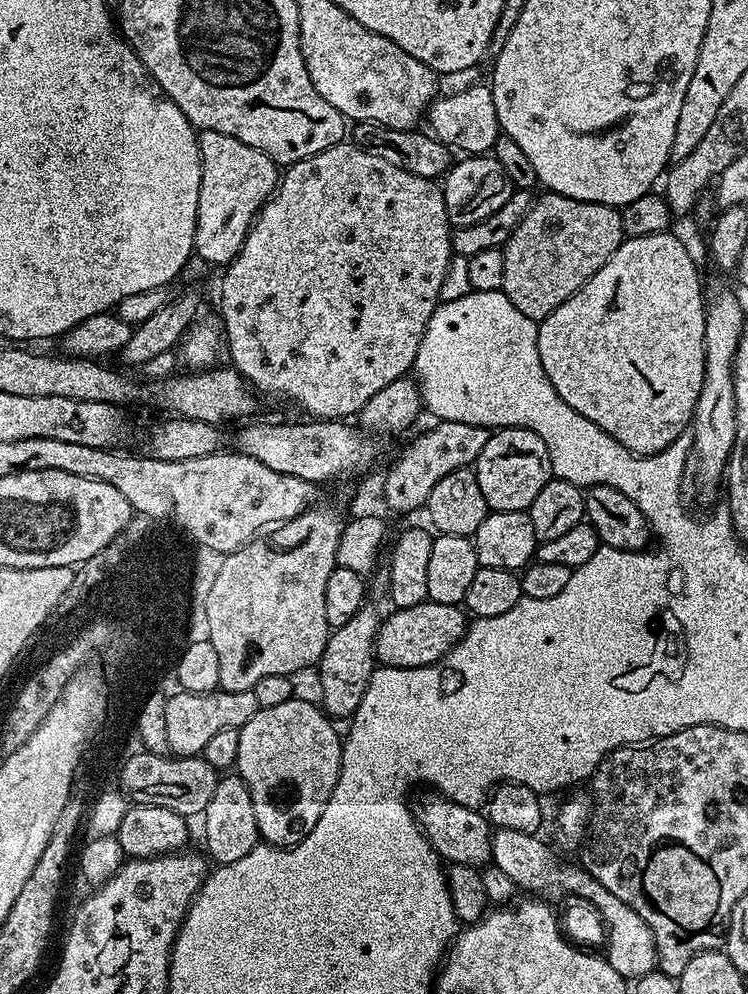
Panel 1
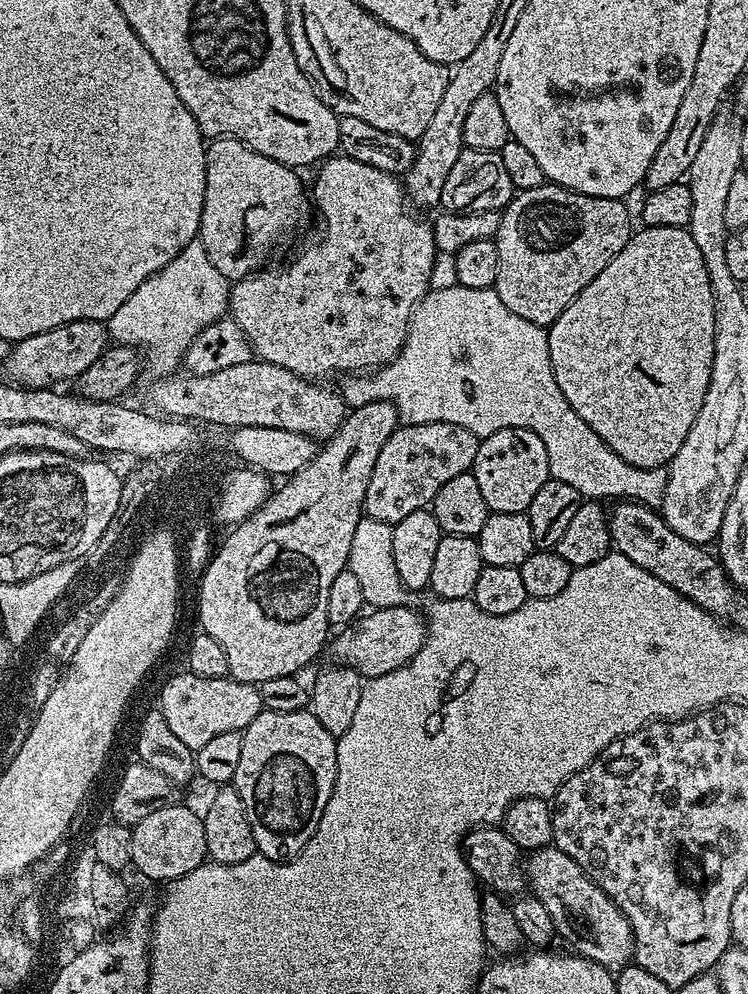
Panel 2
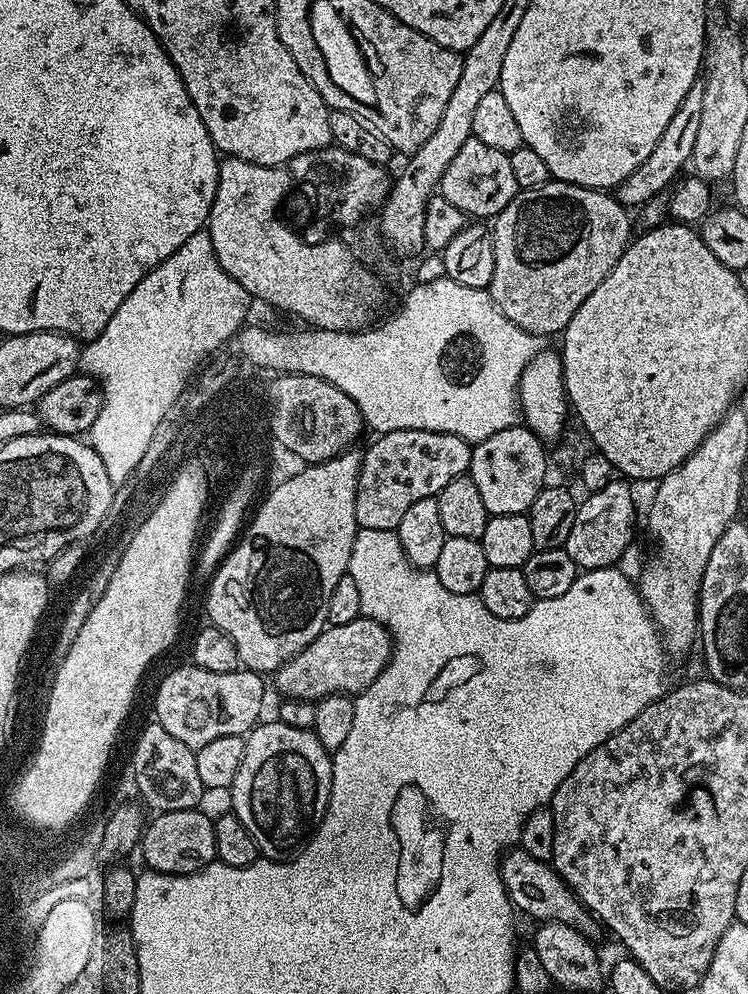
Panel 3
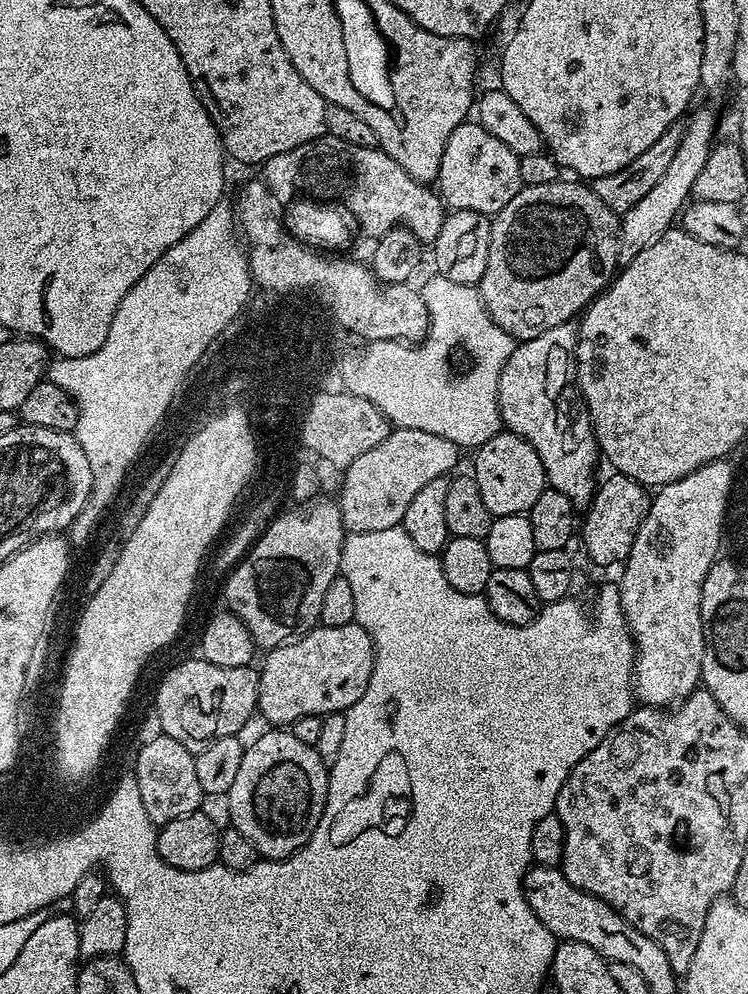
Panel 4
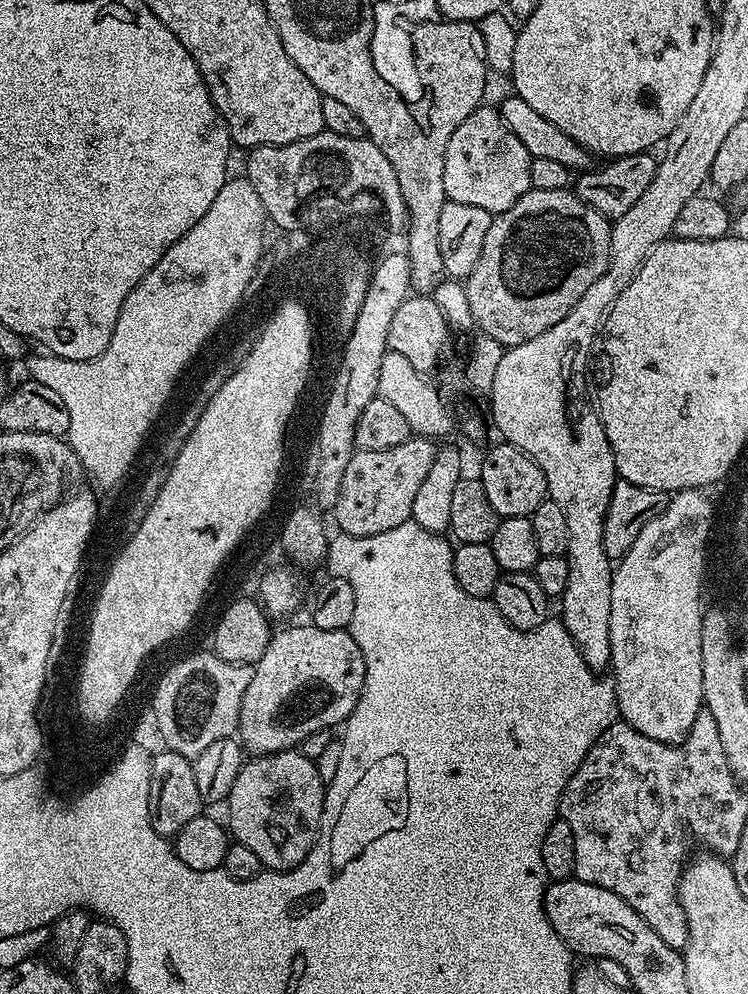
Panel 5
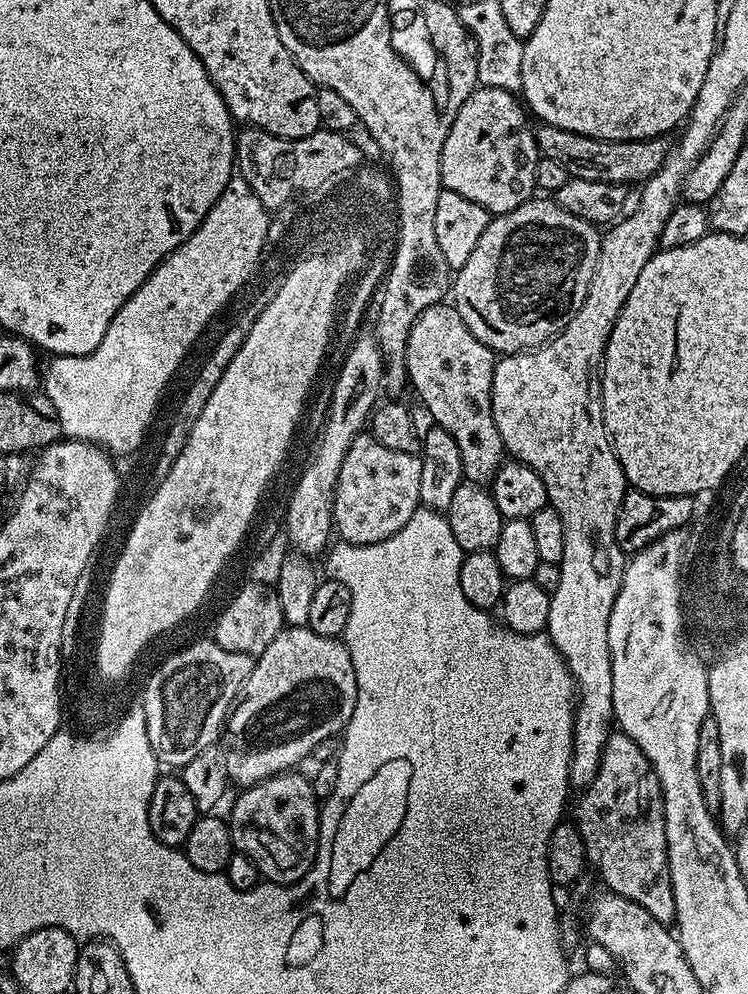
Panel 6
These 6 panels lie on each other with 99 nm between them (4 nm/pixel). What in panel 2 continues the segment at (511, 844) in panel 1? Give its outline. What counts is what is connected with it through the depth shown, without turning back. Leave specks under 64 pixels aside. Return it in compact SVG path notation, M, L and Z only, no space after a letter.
M551 844L531 853L527 860L524 869L531 893L546 906L557 933L574 946L573 951L577 955L604 966L614 974L633 963L634 941L630 922L568 854L563 854Z

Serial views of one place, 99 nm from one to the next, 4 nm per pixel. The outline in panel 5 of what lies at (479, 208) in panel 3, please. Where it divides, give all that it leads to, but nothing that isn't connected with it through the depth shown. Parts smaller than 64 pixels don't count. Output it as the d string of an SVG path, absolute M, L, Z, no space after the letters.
M478 107L466 118L466 122L462 122L462 126L458 126L458 130L454 130L454 134L450 134L450 142L446 146L446 170L442 170L442 182L446 186L448 200L466 202L466 206L482 206L482 210L493 214L510 210L510 206L514 206L514 202L518 202L518 198L522 198L532 187L531 161L532 156L526 146L514 138L499 111L495 107Z

